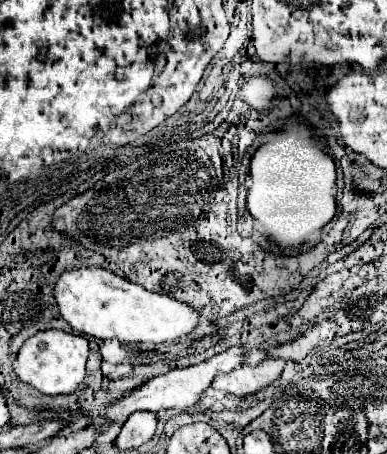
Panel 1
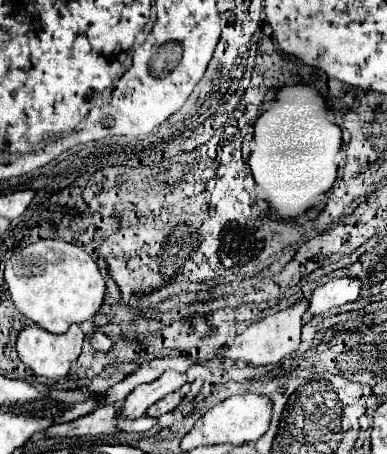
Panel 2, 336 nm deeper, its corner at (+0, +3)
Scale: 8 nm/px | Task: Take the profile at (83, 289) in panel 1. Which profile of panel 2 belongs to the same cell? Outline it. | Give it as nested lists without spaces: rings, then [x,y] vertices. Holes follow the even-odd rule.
[[[46,239],[16,253],[4,271],[10,299],[20,313],[50,333],[66,333],[72,323],[92,321],[100,313],[106,295],[106,281],[96,261],[80,247]]]

